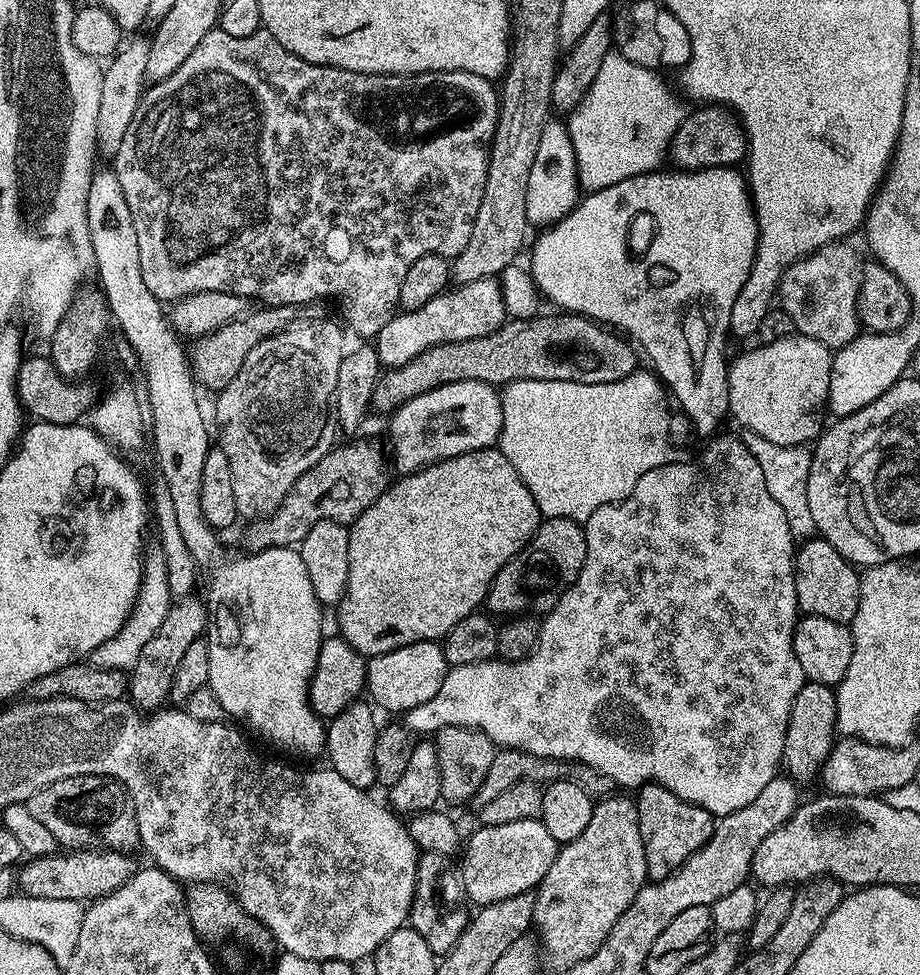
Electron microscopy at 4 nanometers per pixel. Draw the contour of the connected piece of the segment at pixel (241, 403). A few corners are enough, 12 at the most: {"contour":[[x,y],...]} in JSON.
{"contour":[[297,319],[215,397],[245,521],[337,443],[346,332]]}

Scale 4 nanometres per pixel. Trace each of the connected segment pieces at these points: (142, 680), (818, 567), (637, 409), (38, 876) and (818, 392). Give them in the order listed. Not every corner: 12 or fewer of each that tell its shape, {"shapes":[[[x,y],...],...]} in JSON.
{"shapes":[[[177,599],[142,646],[127,695],[141,713],[171,697],[174,670],[205,635],[203,599]],[[823,538],[796,549],[801,613],[851,625],[861,573]],[[655,371],[503,385],[498,447],[541,517],[669,463]],[[75,849],[25,861],[30,897],[88,902],[138,867],[125,852]],[[809,336],[741,351],[728,411],[778,446],[825,427],[833,349]]]}

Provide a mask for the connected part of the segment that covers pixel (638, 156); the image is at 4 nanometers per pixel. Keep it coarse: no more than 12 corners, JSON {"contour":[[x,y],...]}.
{"contour":[[615,50],[566,120],[585,193],[657,171],[686,108]]}

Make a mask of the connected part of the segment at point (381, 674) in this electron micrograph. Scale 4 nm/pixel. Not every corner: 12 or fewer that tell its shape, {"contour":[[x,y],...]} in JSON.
{"contour":[[434,640],[367,661],[377,709],[414,710],[438,694],[450,667]]}

